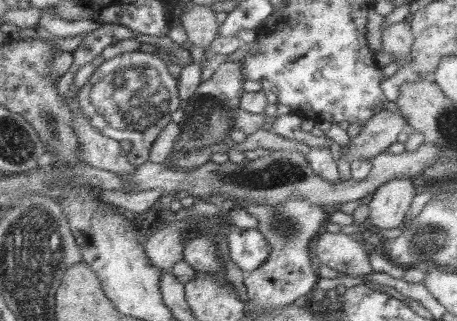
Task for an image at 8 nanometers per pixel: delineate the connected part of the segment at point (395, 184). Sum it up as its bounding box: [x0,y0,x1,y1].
[366,179,413,231]

